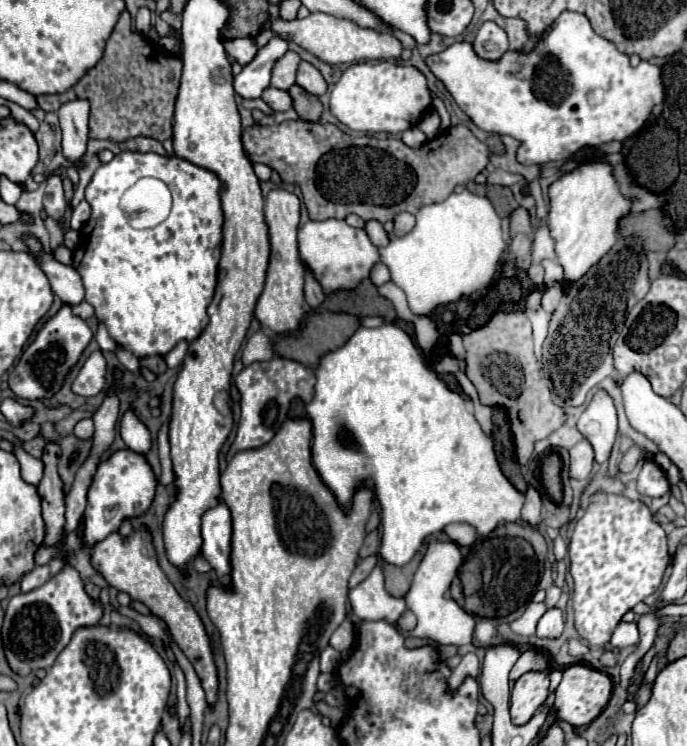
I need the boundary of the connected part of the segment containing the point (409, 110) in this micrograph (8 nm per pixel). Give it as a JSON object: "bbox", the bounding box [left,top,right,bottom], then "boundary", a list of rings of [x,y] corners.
{"bbox":[330,62,432,132],"boundary":[[[360,62],[352,64],[330,92],[332,114],[350,130],[360,132],[404,132],[418,124],[422,112],[430,110],[432,100],[426,78],[414,66],[398,66],[392,62]]]}

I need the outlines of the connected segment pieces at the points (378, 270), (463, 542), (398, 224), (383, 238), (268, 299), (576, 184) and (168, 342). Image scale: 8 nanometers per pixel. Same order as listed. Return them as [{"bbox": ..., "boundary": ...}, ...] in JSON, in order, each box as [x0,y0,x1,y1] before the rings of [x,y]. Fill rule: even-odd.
[{"bbox":[370,266,390,286],"boundary":[[[374,266],[370,270],[370,280],[374,282],[374,286],[382,286],[390,280],[390,270],[386,266]]]},{"bbox":[444,524,478,546],"boundary":[[[450,524],[450,526],[446,526],[444,532],[450,536],[452,542],[456,542],[460,546],[470,546],[478,538],[476,528],[470,524]]]},{"bbox":[394,212,414,236],"boundary":[[[400,212],[394,218],[394,234],[396,236],[408,234],[408,230],[412,230],[412,226],[414,226],[414,214],[410,214],[410,212]]]},{"bbox":[366,222,388,246],"boundary":[[[366,222],[366,234],[368,234],[368,238],[372,240],[372,244],[374,246],[386,246],[388,244],[388,234],[384,232],[384,228],[382,228],[382,224],[380,222]]]},{"bbox":[254,188,306,334],"boundary":[[[272,188],[264,202],[264,214],[270,228],[272,254],[270,254],[270,266],[266,274],[266,286],[256,302],[254,314],[264,328],[284,334],[284,332],[296,330],[302,324],[302,318],[306,314],[304,312],[304,266],[300,262],[298,242],[296,242],[296,232],[300,224],[300,200],[294,192],[288,192],[284,188]]]},{"bbox":[548,164,630,282],"boundary":[[[584,164],[550,186],[548,226],[556,240],[556,262],[564,266],[568,282],[578,280],[616,242],[618,220],[630,212],[630,202],[620,194],[610,164]]]},{"bbox":[72,150,224,358],"boundary":[[[130,150],[120,152],[120,154],[116,154],[108,164],[102,164],[102,166],[94,172],[92,180],[90,180],[88,186],[86,186],[86,192],[84,192],[84,194],[86,194],[86,200],[88,200],[88,204],[90,204],[90,208],[92,208],[92,214],[90,214],[90,220],[88,220],[88,222],[84,224],[84,228],[80,230],[80,242],[82,242],[82,246],[74,250],[72,266],[74,266],[74,268],[80,272],[80,276],[82,276],[84,292],[86,292],[86,302],[90,302],[90,304],[94,306],[94,316],[98,318],[98,322],[102,322],[102,324],[106,326],[108,334],[114,338],[114,342],[116,342],[118,346],[122,346],[124,350],[132,352],[136,358],[166,356],[180,340],[188,340],[188,342],[196,340],[196,338],[202,334],[202,330],[206,328],[206,324],[208,324],[206,308],[208,308],[208,304],[210,304],[210,300],[212,300],[212,296],[214,296],[216,266],[218,266],[218,260],[220,260],[220,238],[222,238],[220,230],[222,230],[222,222],[224,222],[224,214],[222,214],[220,198],[218,198],[218,188],[220,188],[220,184],[218,184],[216,174],[212,174],[210,170],[204,170],[204,168],[200,168],[200,166],[196,166],[196,164],[192,164],[192,162],[188,162],[188,160],[184,160],[184,158],[178,158],[178,156],[160,156],[160,154],[154,154],[154,152],[142,154],[142,152],[130,152]],[[142,176],[152,176],[152,178],[164,180],[164,182],[168,184],[170,192],[172,192],[172,198],[174,198],[170,216],[168,216],[162,224],[158,224],[156,228],[150,228],[150,230],[134,230],[134,228],[132,228],[132,222],[130,222],[132,216],[126,214],[126,212],[122,212],[122,208],[120,208],[120,198],[122,198],[124,190],[130,188],[130,186],[132,186],[138,178],[142,178]]]}]

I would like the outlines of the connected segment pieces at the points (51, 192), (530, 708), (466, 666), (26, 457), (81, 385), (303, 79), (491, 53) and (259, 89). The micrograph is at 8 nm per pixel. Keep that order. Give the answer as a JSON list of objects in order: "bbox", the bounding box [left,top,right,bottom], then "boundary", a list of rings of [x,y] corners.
[{"bbox":[44,176,66,222],"boundary":[[[56,176],[48,178],[46,194],[44,194],[44,210],[56,222],[64,220],[66,200],[64,200],[64,192],[62,192],[62,178],[56,178]]]},{"bbox":[510,671,550,726],"boundary":[[[532,671],[518,678],[512,688],[510,708],[512,708],[512,722],[522,726],[530,722],[534,712],[544,704],[548,698],[550,679],[548,671]]]},{"bbox":[448,652,480,690],"boundary":[[[468,652],[466,656],[462,656],[460,664],[452,670],[450,678],[448,678],[448,688],[450,690],[458,690],[458,686],[466,680],[466,678],[478,678],[480,676],[480,660],[474,652]]]},{"bbox":[12,440,44,484],"boundary":[[[14,440],[14,450],[12,454],[18,458],[20,462],[20,474],[22,474],[22,480],[28,482],[28,484],[34,484],[42,480],[42,472],[44,472],[44,462],[41,459],[30,456],[24,448],[22,448],[22,442],[20,440]]]},{"bbox":[72,350,106,396],"boundary":[[[100,350],[92,352],[82,364],[76,380],[72,382],[72,392],[80,396],[96,396],[106,386],[106,360]]]},{"bbox":[296,62,328,96],"boundary":[[[300,62],[298,74],[296,74],[296,84],[300,88],[304,88],[306,92],[314,94],[314,96],[322,96],[326,92],[326,88],[328,88],[322,74],[308,62]]]},{"bbox":[474,22,508,60],"boundary":[[[484,22],[474,38],[474,52],[484,60],[500,60],[506,50],[508,50],[506,32],[494,22]]]},{"bbox":[234,36,288,98],"boundary":[[[274,36],[264,48],[258,50],[254,60],[242,68],[238,76],[234,76],[234,90],[242,98],[260,98],[260,94],[268,88],[270,72],[276,58],[282,58],[288,50],[288,42],[280,36]]]}]

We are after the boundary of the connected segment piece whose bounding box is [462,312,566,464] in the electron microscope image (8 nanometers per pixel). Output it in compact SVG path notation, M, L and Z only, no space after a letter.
M498 312L492 320L462 338L466 348L466 374L478 390L480 402L486 406L500 404L510 412L510 428L514 434L516 456L526 464L534 444L566 422L566 410L556 406L550 390L540 390L540 362L534 356L532 326L524 312Z

